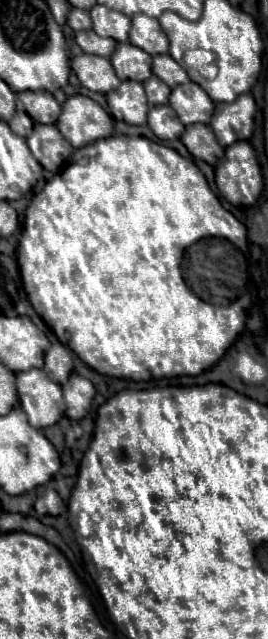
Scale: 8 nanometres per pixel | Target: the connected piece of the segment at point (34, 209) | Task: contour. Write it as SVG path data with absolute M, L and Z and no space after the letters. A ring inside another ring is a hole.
M110 135L110 137L106 137L106 139L98 139L98 141L94 141L94 143L90 143L90 145L86 145L86 147L80 147L80 149L76 149L74 151L74 155L72 155L72 159L68 161L68 165L62 169L62 173L56 173L54 177L52 177L54 181L50 181L50 183L46 183L46 187L44 187L44 191L40 191L32 201L30 201L30 205L28 205L28 209L26 209L26 219L24 219L24 229L22 229L22 237L20 237L20 243L18 243L18 253L16 253L16 257L18 257L18 265L20 265L20 273L22 273L22 283L24 283L24 291L26 291L26 295L28 295L28 301L32 303L32 307L36 309L36 313L46 321L46 325L56 333L56 337L60 339L60 343L62 345L66 345L66 347L70 347L88 367L92 367L94 371L98 371L98 373L102 373L102 375L110 375L110 377L122 377L122 379L134 379L134 381L148 381L148 379L162 379L162 377L176 377L176 375L198 375L198 373L202 373L202 371L206 371L206 369L210 369L212 365L217 364L227 353L226 349L233 345L237 338L244 332L245 329L245 320L247 318L246 309L243 309L238 305L236 299L246 291L246 283L248 283L248 271L246 271L246 249L242 249L242 247L246 247L246 227L230 213L230 211L226 211L222 206L222 203L218 201L218 197L212 193L212 189L208 187L208 183L206 183L206 177L202 175L202 171L190 161L190 159L184 159L178 151L174 151L172 147L166 147L166 145L158 145L158 143L154 143L154 141L150 141L150 139L146 139L146 137L128 137L128 135ZM190 245L196 245L196 261L184 261L184 277L186 277L186 283L182 277L182 269L180 269L180 261L182 261L182 255L184 251L186 251L186 247L190 247Z

